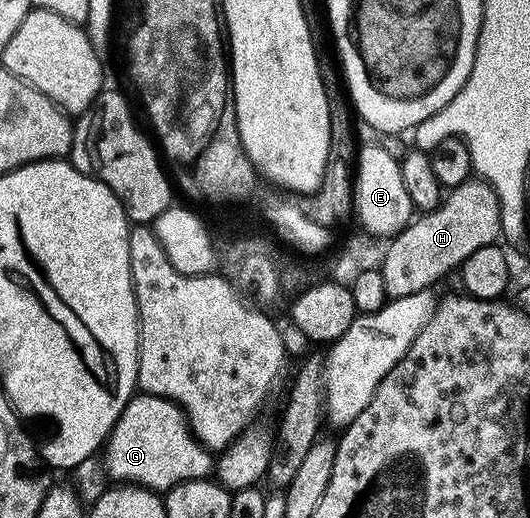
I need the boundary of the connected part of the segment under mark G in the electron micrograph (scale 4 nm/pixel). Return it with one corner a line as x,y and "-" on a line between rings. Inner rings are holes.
136,393
107,436
101,455
106,472
123,485
165,493
186,479
205,479
215,470
216,456
200,443
187,424
187,414
172,399
-
107,451
107,452
106,452

